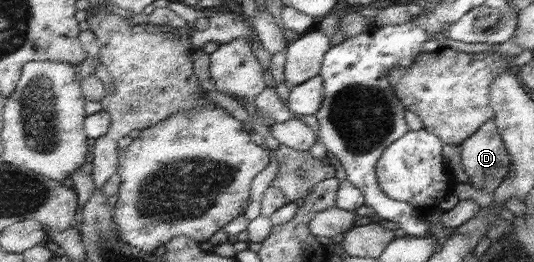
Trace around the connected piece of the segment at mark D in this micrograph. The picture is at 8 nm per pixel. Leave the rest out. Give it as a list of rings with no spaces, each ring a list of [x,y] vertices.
[[[495,119],[482,125],[461,145],[461,150],[461,164],[474,189],[493,194],[508,179],[513,159]]]

